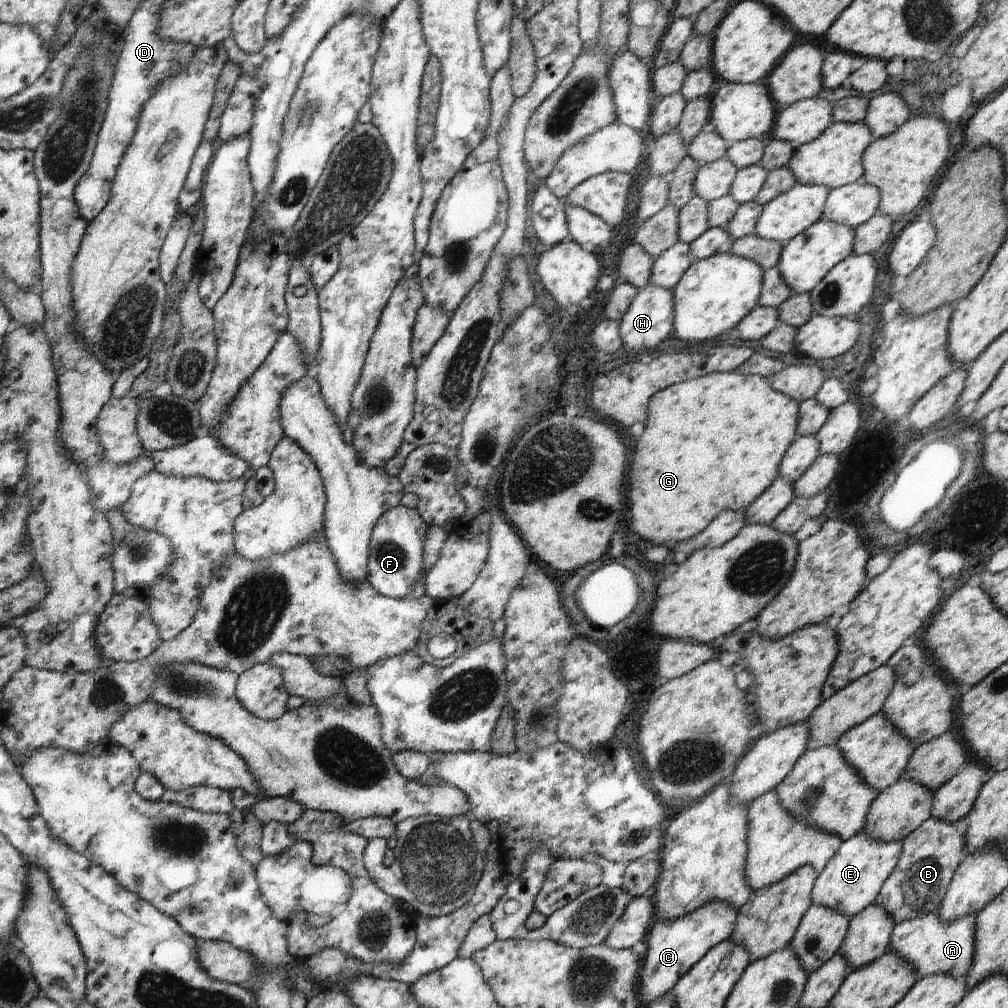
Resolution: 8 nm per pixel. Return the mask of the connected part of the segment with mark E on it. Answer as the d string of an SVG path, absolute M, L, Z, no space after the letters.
M865 831L843 841L826 868L816 877L811 892L812 902L840 911L849 919L858 915L874 904L884 881L898 864L901 850L902 842L878 841L866 835Z

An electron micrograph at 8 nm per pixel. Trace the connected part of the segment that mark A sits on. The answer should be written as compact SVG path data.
M938 910L898 923L892 931L888 952L905 959L913 966L917 978L937 974L964 978L974 958L974 931L976 913L952 922L942 922Z

